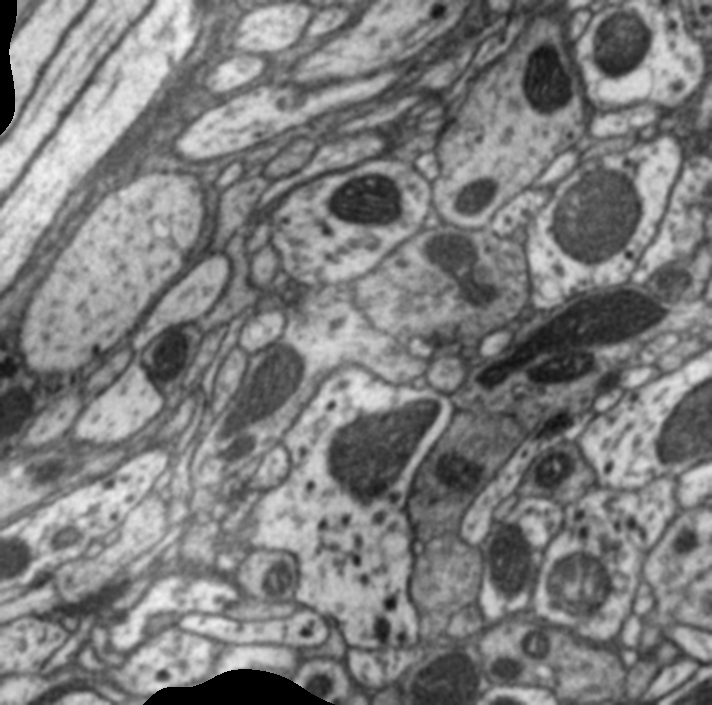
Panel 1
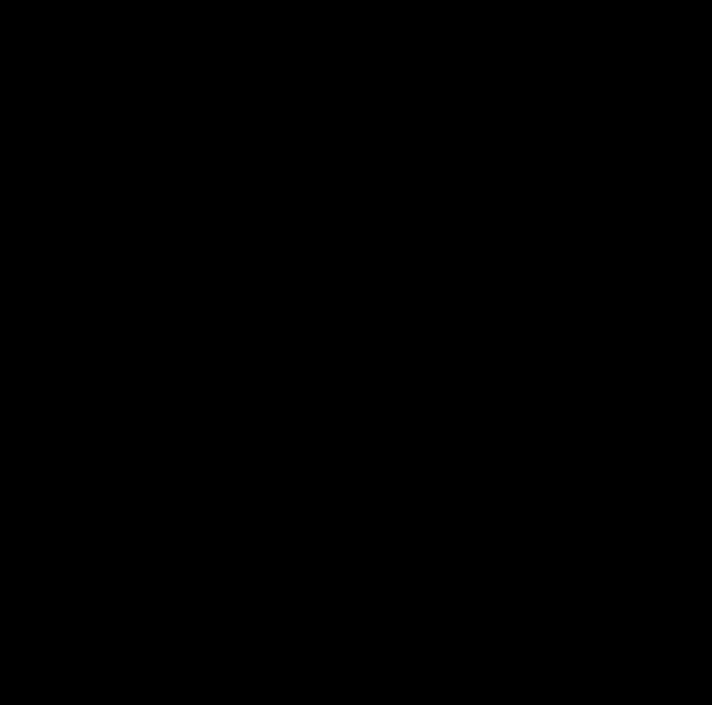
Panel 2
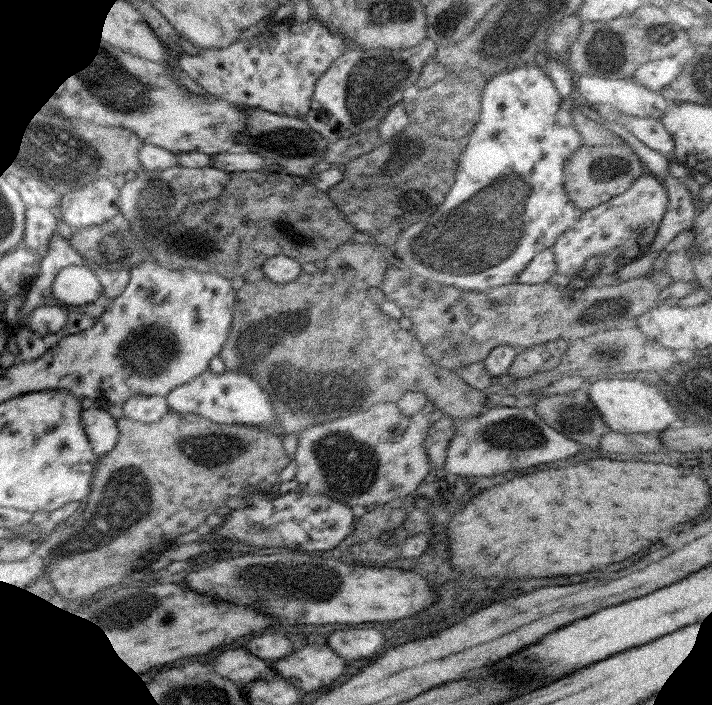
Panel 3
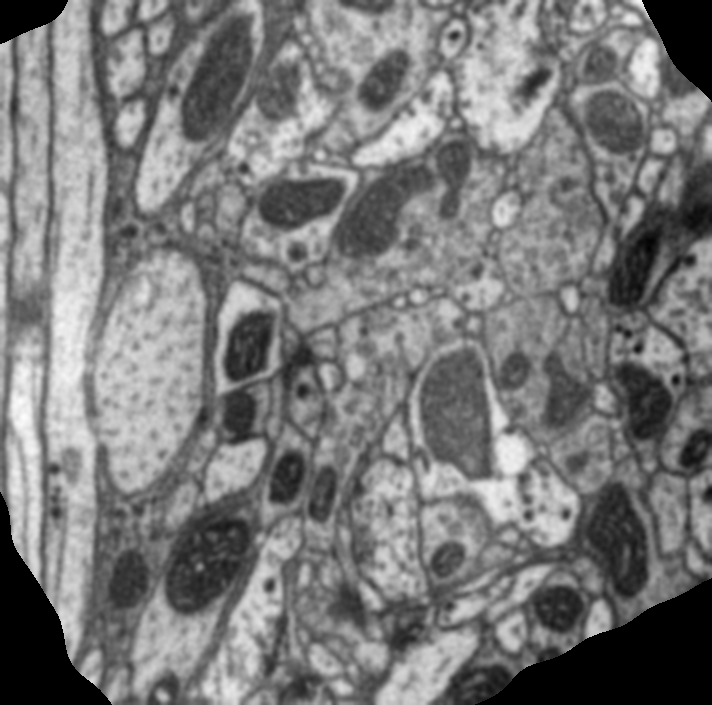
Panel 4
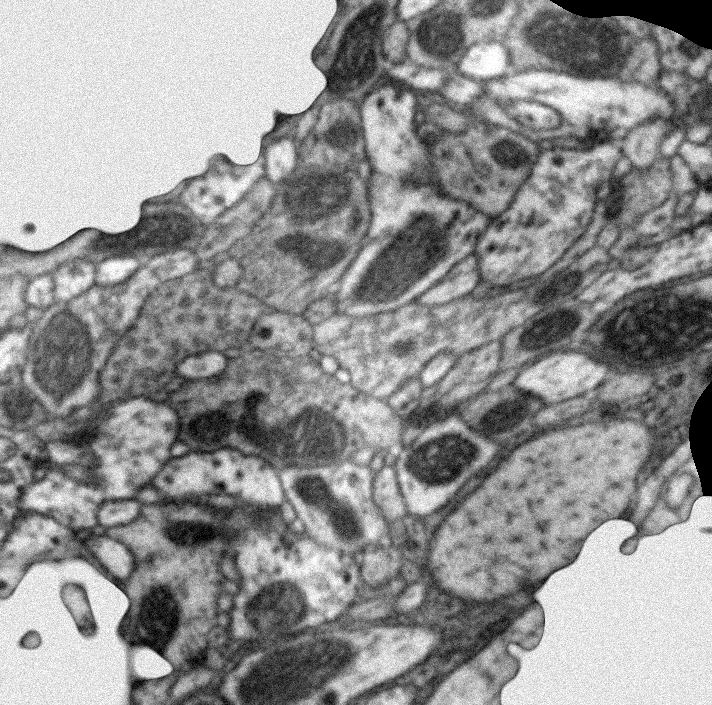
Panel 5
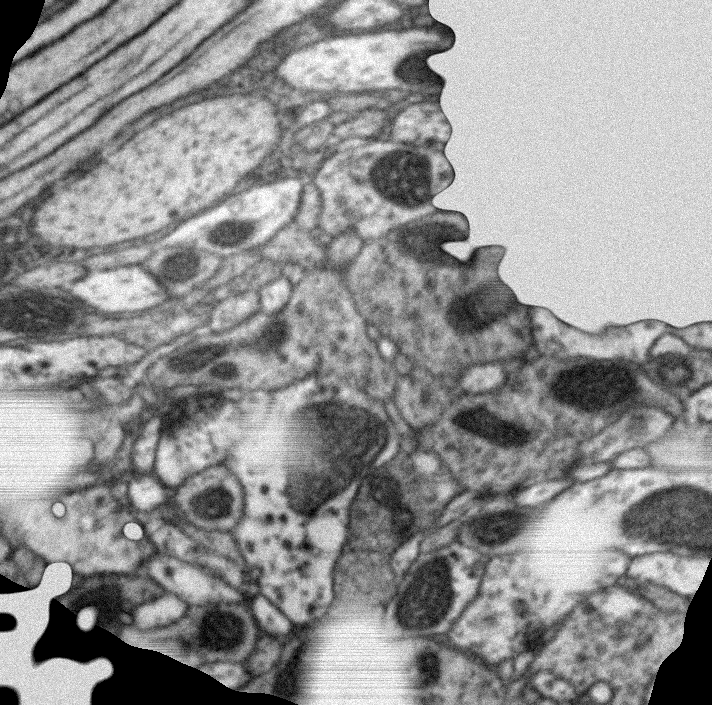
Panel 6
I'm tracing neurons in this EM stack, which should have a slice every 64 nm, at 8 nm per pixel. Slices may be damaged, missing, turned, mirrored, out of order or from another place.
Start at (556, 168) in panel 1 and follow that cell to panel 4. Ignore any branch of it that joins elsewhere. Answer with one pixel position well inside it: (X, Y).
(455, 36)

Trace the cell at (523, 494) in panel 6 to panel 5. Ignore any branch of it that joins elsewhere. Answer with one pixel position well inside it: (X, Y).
(110, 270)

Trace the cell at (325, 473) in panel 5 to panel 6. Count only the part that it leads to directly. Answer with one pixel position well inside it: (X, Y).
(382, 186)

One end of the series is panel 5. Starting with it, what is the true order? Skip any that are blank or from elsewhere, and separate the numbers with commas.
5, 4, 3, 6, 1

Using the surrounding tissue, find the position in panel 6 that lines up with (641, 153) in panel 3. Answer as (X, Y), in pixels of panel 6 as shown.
(180, 519)

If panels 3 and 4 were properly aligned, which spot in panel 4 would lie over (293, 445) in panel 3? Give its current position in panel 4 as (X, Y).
(343, 166)

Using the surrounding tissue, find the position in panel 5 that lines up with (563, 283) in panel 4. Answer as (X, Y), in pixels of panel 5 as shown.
(220, 284)

